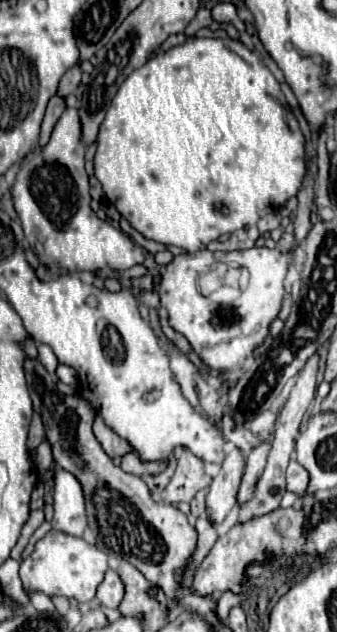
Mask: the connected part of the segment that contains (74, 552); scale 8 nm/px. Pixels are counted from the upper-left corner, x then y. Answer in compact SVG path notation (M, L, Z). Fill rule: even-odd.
M51 530L35 544L33 554L21 564L19 574L25 590L41 590L45 594L57 594L73 598L77 602L89 602L95 598L95 592L103 582L107 570L107 554L95 544L89 544L83 538L71 534Z

